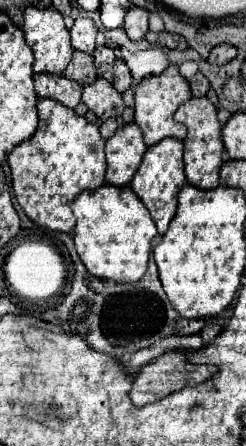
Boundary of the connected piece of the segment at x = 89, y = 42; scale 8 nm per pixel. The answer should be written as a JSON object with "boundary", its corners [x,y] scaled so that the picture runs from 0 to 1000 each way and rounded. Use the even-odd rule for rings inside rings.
{"boundary":[[[309,40],[301,58],[285,63],[301,112],[374,121],[390,108],[390,76],[398,76],[398,63],[366,40]]]}

